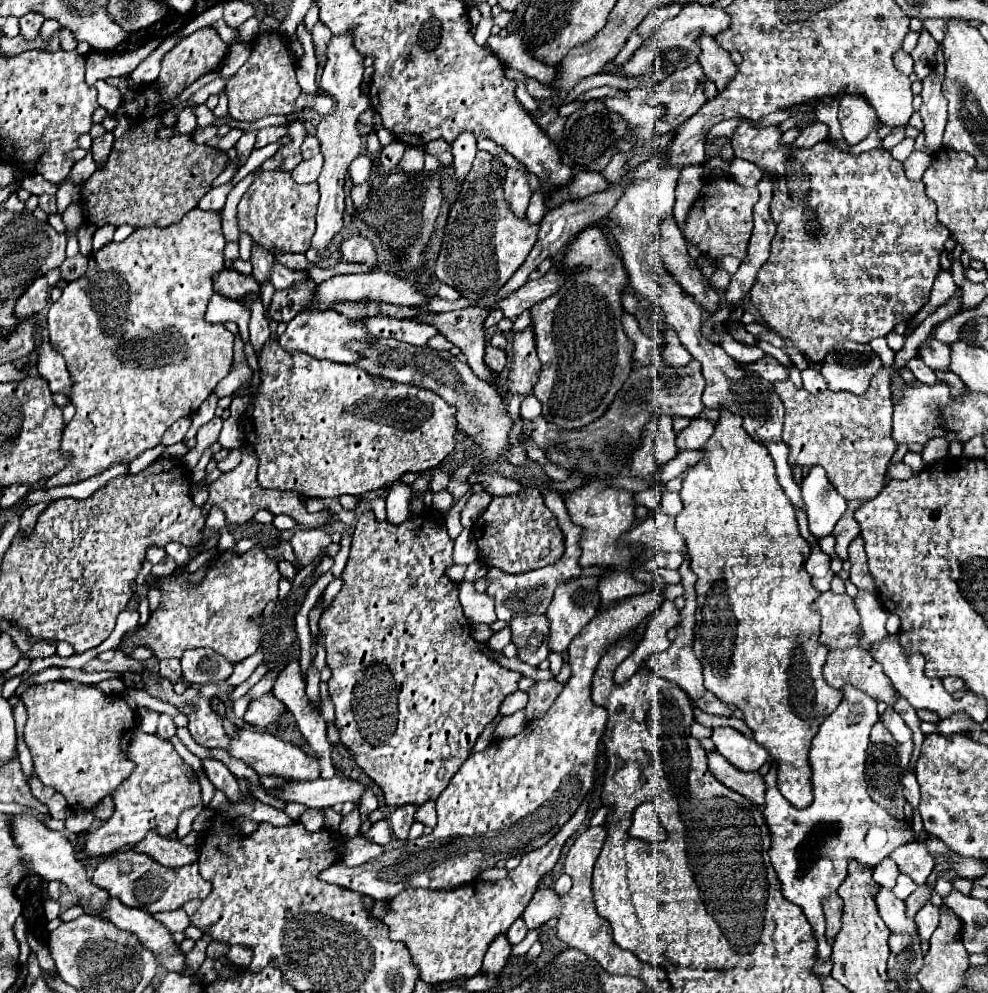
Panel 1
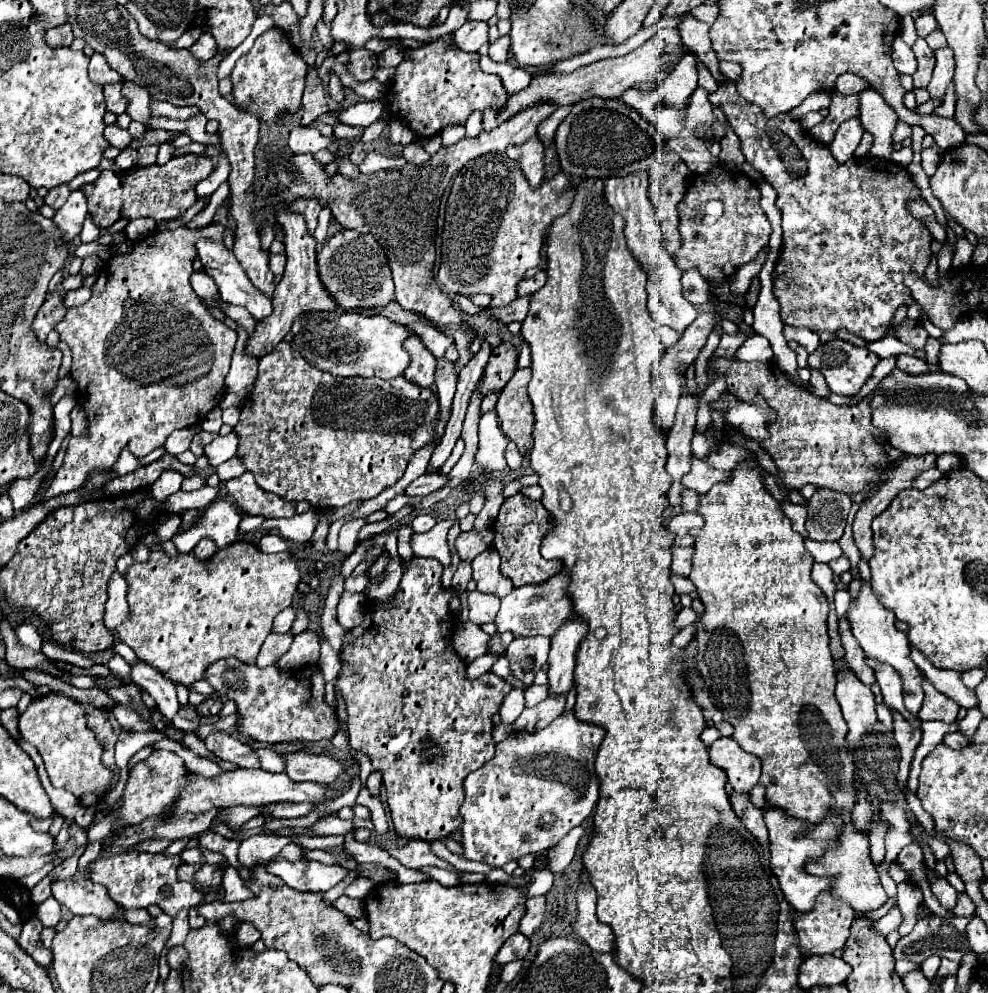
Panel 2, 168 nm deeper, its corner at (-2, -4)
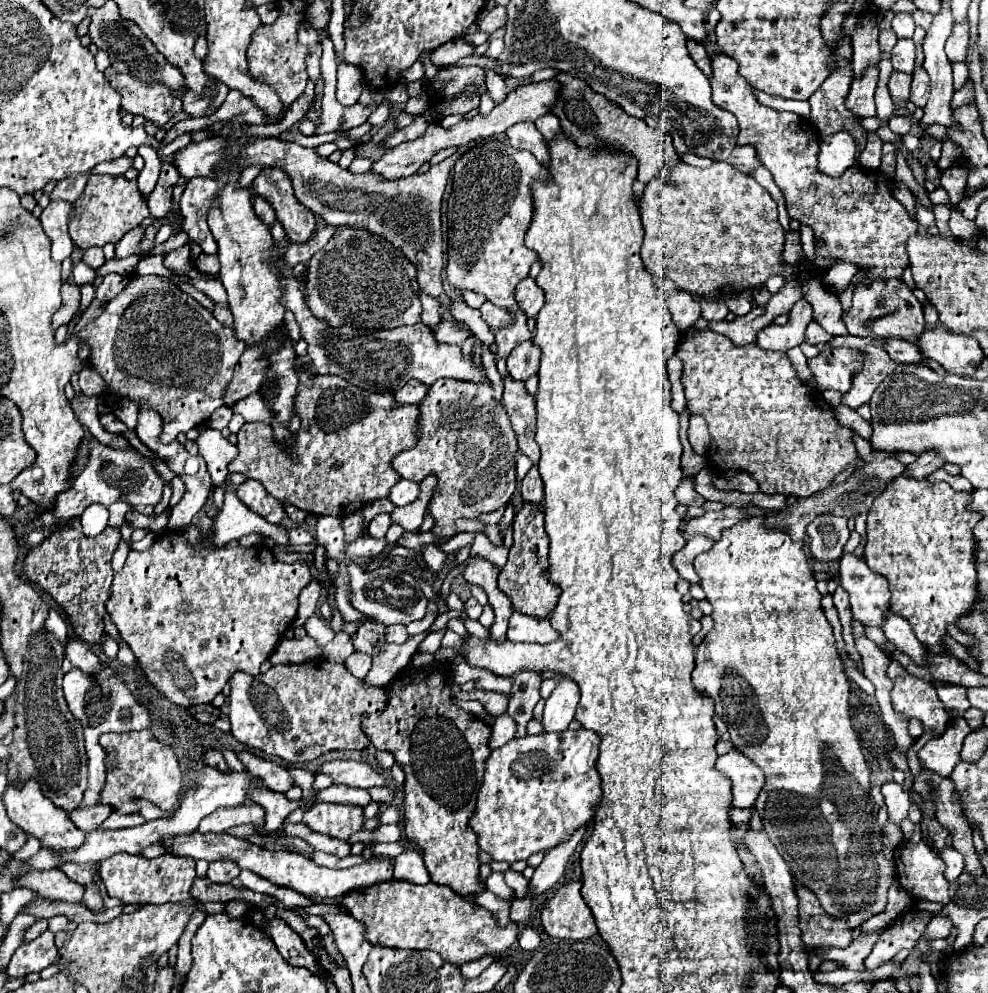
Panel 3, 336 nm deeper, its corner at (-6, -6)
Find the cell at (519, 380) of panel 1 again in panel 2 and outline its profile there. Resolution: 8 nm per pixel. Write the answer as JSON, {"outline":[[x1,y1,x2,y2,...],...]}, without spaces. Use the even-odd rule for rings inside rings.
{"outline":[[519,369,513,379,501,389,499,401,497,401,497,415,499,415,499,427,515,441,521,455,527,457,531,453,531,431,533,431,533,407,527,397,527,383,531,379,531,369]]}

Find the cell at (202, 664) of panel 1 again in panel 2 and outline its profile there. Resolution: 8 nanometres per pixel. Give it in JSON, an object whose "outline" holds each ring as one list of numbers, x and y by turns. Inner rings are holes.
{"outline":[[221,659,207,669,207,681,221,699,237,703,237,729,261,743,289,743,289,741,321,741,331,739,339,731,335,707,325,703,325,679,317,665,307,669,279,671,277,665,259,669,245,665,239,659]]}

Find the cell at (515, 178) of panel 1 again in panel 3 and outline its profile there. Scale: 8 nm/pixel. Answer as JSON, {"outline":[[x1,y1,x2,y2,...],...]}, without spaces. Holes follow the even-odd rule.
{"outline":[[517,123,511,129,507,129,507,139,509,145,515,149,525,149,529,153,535,155,535,159,541,165,551,165,551,157,549,157,549,149,547,143,543,141,543,135,535,129,533,123]]}

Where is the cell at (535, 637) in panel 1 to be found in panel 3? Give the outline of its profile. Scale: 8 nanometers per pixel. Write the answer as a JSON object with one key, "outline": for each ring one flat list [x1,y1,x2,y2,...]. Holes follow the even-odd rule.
{"outline":[[517,671,511,675,513,687,511,687,511,701,507,713,515,719,517,723,517,735,515,737,525,737,525,725,533,717,533,707,541,699,539,689,541,689,541,673,537,671]]}

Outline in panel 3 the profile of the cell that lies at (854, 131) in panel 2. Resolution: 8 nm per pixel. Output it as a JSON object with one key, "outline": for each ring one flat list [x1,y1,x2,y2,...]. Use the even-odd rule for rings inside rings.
{"outline":[[839,131,825,137,819,151,819,169,823,173,829,173,831,177,843,175,847,167,853,167,857,149,859,143,847,131]]}

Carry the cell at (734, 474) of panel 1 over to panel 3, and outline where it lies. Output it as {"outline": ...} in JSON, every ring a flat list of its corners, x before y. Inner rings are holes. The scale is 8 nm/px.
{"outline":[[745,505,743,507,749,515,749,519,743,519,743,523,733,525,731,529,723,531,723,537,703,555,695,557,695,571,699,575,699,583,705,591,707,601,713,605,713,629,705,635,703,643,697,647,695,651,695,671,693,671,693,685,703,691,705,695,709,695,715,701,715,713,727,723,729,735,731,735,731,743,745,753,751,761,755,761,763,773,765,773,765,789,759,793,757,801,755,801,755,809,761,815,763,827,769,835,769,839,773,841,773,845,779,849,781,857,787,861,787,865,791,865,791,871,797,875,799,883,807,885,817,897,819,903,825,911,833,913,833,917,843,917,849,921,851,927,859,927,861,923,865,923,869,917,881,913,887,905,887,889,889,885,895,881,893,877,893,867,889,863,889,859,885,859,883,855,883,841,881,841,881,829,877,827,877,811,879,807,873,803,871,799,871,783,869,783,869,767,865,763,865,757,861,753,861,745,857,739,855,729,851,727,851,713,849,713,849,679,843,671,839,653,835,649,835,637,833,637,833,629,825,619,823,607,821,607,821,599,823,595,817,591,817,579,813,577,813,571,809,567,809,559,805,555,803,543,793,543,791,537,777,527,767,527,765,525,765,509,757,507,757,505],[873,857,879,857,879,881,841,881,839,873,841,873,841,861,849,861,849,859,859,859,857,865,851,865,853,873,849,873,847,879,855,879,863,873,867,873,869,869,873,869],[813,877,835,877,835,881,813,881],[867,883,875,883,873,885,873,899,867,903,861,903,861,887,867,887]]}

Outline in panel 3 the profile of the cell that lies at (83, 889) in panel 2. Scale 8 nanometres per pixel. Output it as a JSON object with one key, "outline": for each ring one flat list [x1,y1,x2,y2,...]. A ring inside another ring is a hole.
{"outline":[[51,869,47,873,27,873,27,877,23,877,23,887,37,891,49,901,65,903,81,903,85,893,85,887,67,877,61,869]]}

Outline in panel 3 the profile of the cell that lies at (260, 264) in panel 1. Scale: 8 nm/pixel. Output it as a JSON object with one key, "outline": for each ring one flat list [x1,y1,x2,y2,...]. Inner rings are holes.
{"outline":[[257,197,255,199,255,203,253,203,253,207,255,207,255,213,257,213,257,217,265,223,265,225,273,225,275,223,275,213,273,213,273,209,271,209,271,205,263,199,263,197]]}

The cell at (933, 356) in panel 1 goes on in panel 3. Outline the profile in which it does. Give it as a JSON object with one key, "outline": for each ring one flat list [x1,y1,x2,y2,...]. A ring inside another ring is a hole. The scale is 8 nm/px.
{"outline":[[867,281,867,285,855,285,853,305,843,315,843,321,851,335,871,339,905,339,917,341,925,329,923,307,915,299,913,291,899,281]]}

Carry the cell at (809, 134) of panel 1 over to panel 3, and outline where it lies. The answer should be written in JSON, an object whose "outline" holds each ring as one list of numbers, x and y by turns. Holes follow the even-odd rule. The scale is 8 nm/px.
{"outline":[[869,67,867,73,863,75,863,79,851,83,851,91,845,99,845,105,853,111,853,115,857,115,857,117,873,117,875,115,875,109,869,109,869,107,875,107,873,93,877,87,877,79,879,79,879,69]]}

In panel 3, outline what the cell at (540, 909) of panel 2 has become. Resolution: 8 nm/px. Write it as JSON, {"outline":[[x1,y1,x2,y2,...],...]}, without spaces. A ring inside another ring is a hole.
{"outline":[[513,899,511,901,511,921,527,925,531,919,531,899]]}

